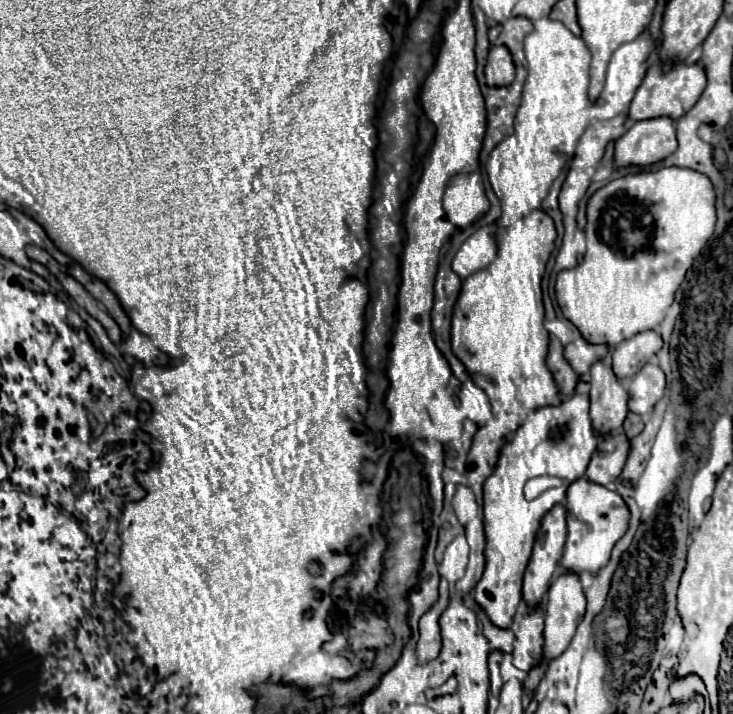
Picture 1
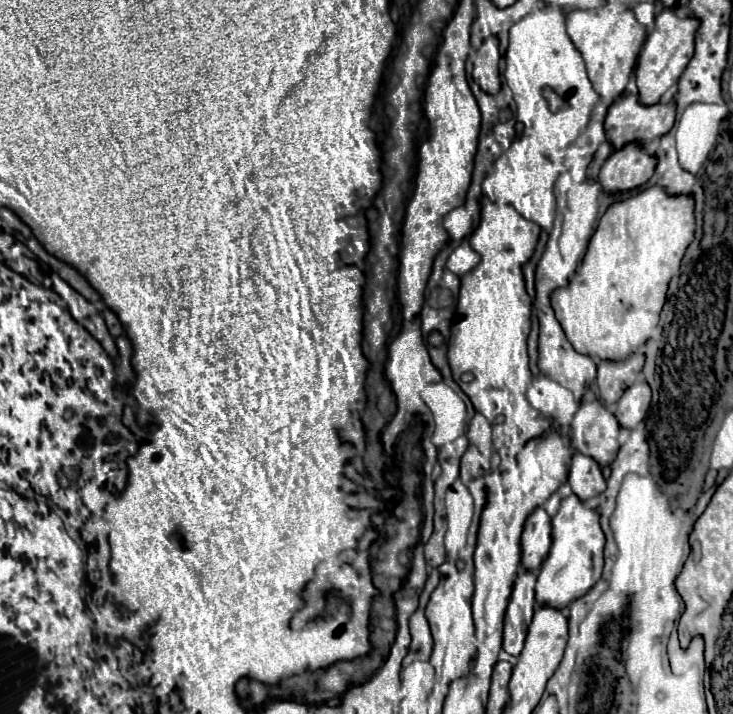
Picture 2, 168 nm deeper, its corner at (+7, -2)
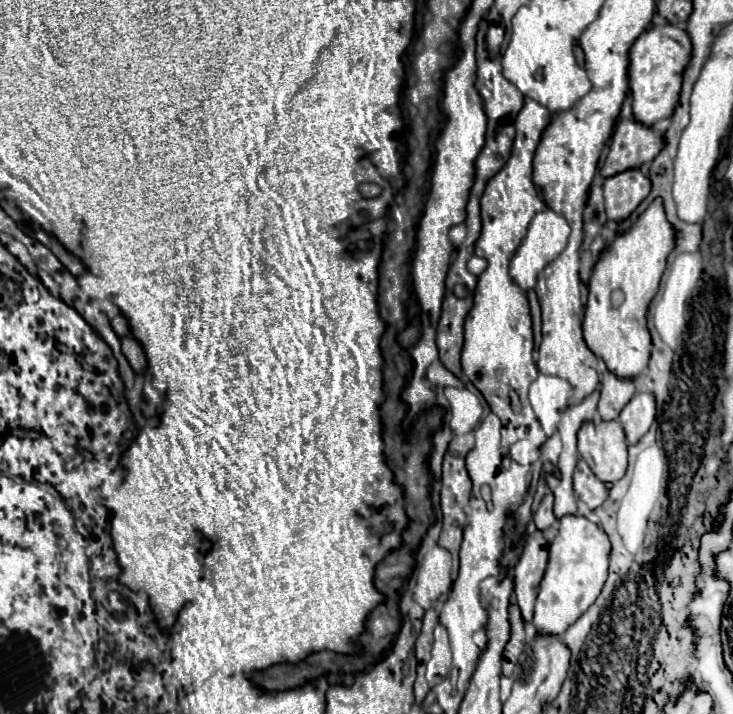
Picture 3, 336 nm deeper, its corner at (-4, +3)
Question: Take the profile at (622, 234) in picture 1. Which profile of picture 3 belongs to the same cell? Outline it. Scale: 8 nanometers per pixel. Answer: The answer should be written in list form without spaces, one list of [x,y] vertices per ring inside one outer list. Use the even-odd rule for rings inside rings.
[[[656,198],[656,202],[640,214],[636,224],[606,248],[606,254],[594,266],[588,282],[588,304],[584,310],[584,340],[596,356],[602,356],[608,370],[618,378],[634,380],[648,368],[652,340],[646,328],[646,310],[658,292],[658,284],[672,248],[674,230],[664,218],[660,198]],[[614,290],[624,294],[620,304],[612,302]]]

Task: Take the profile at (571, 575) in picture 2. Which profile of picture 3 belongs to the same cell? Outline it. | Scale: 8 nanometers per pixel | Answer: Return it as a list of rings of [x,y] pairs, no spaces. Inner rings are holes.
[[[584,516],[560,518],[560,528],[550,544],[550,560],[540,582],[532,624],[538,634],[562,636],[598,598],[608,576],[608,536]]]

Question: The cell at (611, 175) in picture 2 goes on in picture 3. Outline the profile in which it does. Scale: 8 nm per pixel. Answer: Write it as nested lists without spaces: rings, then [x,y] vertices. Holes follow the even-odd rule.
[[[626,170],[604,182],[604,206],[610,222],[626,220],[648,196],[650,182],[640,170]]]

